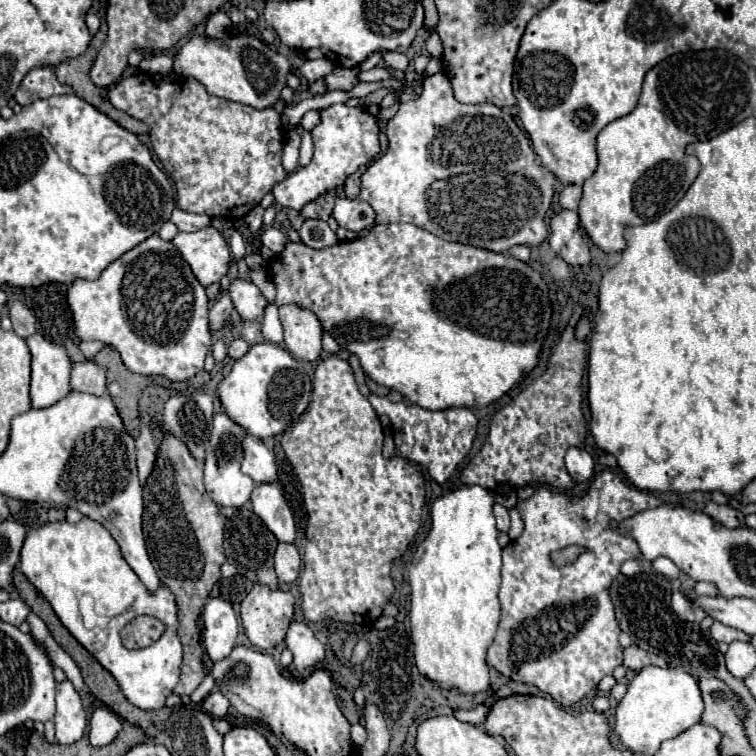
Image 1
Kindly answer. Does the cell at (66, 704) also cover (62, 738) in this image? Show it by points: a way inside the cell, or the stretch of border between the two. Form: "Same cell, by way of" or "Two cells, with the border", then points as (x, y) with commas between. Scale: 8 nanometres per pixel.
Same cell, by way of (72, 722)

